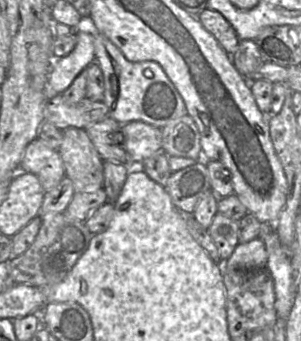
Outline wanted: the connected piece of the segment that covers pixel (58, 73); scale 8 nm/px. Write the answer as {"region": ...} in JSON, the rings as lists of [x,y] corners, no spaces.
{"region":[[[81,18],[75,29],[76,45],[65,57],[54,59],[47,79],[47,87],[54,93],[61,94],[94,61],[93,24],[90,19]]]}

